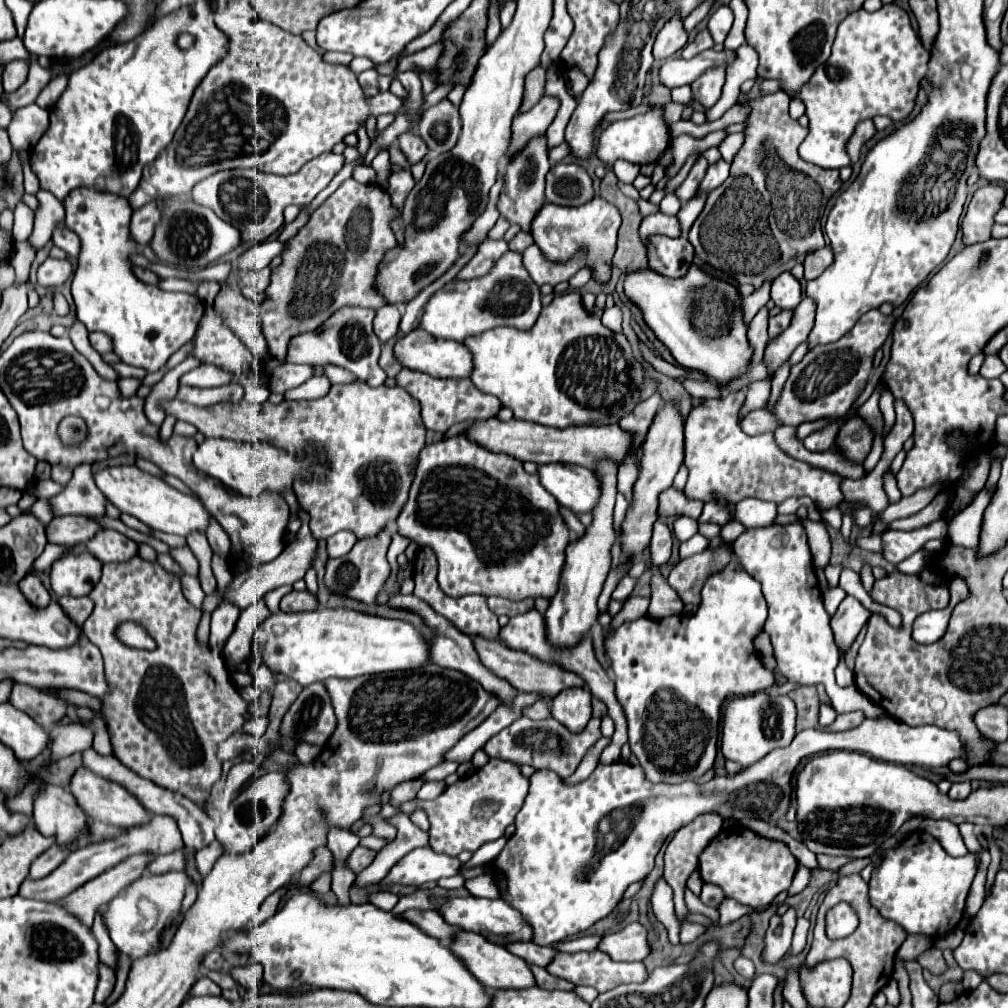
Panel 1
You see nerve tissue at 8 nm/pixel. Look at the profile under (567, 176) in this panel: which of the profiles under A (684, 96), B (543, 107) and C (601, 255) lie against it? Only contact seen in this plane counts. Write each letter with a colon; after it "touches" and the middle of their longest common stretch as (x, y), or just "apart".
A: apart
B: apart
C: touches (568, 206)

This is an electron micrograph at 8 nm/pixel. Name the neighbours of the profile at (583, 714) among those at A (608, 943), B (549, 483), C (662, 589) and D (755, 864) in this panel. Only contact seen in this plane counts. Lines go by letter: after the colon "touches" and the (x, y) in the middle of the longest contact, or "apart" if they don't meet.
A: apart
B: apart
C: apart
D: apart

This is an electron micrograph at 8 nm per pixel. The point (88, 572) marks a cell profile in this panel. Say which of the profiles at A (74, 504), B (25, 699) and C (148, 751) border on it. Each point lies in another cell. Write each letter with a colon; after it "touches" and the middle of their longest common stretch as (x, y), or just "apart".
A: apart
B: apart
C: touches (98, 581)

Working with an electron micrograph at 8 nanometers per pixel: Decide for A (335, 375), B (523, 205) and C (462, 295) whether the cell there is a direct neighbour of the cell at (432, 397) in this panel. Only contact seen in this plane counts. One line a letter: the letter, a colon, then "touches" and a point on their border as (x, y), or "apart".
A: apart
B: apart
C: apart

